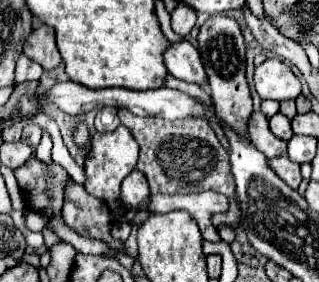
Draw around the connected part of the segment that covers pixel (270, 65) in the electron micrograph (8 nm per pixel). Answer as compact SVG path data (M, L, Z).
M268 58L264 64L256 66L254 74L256 92L262 100L294 100L300 96L302 86L300 80L294 76L290 66L280 62L278 58Z

